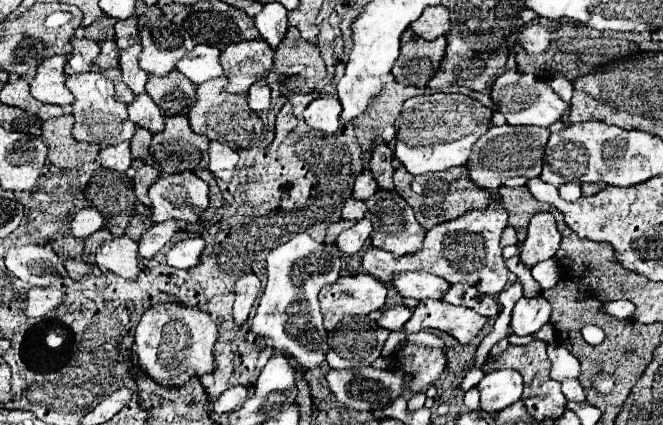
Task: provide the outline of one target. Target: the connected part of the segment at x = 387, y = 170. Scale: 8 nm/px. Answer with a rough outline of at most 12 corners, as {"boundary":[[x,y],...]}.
{"boundary":[[375,141],[369,167],[377,185],[393,191],[393,151]]}

